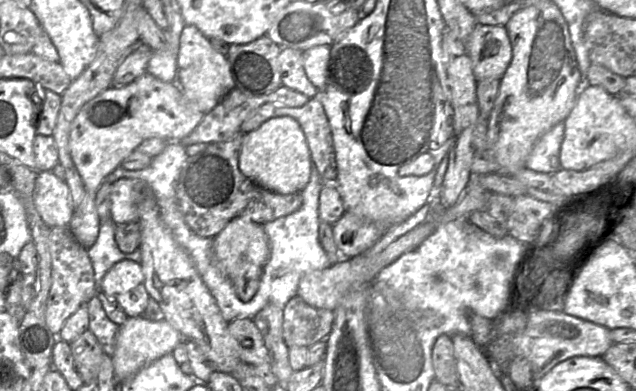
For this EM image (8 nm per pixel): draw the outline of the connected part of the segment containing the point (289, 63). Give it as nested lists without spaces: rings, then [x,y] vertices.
[[[282,48],[278,56],[281,85],[316,97],[319,90],[312,84],[304,69],[303,51],[293,48]]]

